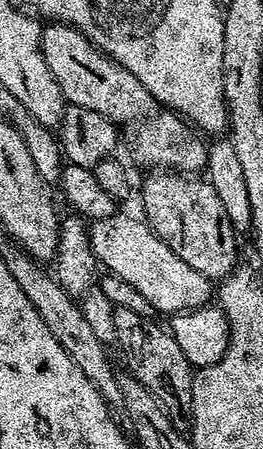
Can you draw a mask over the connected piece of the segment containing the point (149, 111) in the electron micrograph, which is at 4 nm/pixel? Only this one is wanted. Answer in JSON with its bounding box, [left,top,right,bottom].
[40,21,208,173]

